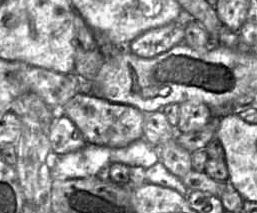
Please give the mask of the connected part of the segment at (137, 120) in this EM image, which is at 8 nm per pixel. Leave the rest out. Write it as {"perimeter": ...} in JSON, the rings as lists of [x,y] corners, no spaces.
{"perimeter":[[[78,93],[58,113],[71,119],[87,144],[122,148],[143,137],[145,113],[131,105],[112,103],[95,95]]]}

